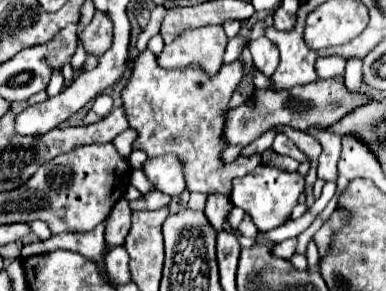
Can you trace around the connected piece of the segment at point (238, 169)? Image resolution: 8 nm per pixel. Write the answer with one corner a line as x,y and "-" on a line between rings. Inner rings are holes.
144,50
136,58
136,62
132,66
132,78
122,92
128,122
134,130
138,130
138,140
134,142
134,148
144,150
150,158
170,154
170,152
178,154
180,160
184,162
184,176
186,176
188,190
202,192
202,194
226,194
228,196
232,178
244,176
260,164
260,154
254,154
249,158
241,156
230,164
226,164
222,160
222,152
226,148
226,142
222,138
224,122
226,122
224,110
226,110
234,90
238,88
240,80
242,80
242,64
240,62
224,64
218,76
208,78
200,68
194,68
194,66
180,68
180,70
164,70
158,66
156,56
150,50

